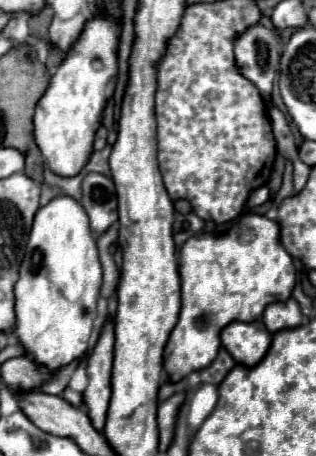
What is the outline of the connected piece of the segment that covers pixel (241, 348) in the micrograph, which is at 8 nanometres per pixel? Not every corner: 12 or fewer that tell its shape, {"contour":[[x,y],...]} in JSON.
{"contour":[[230,322],[222,346],[242,366],[256,366],[272,334],[256,322]]}

